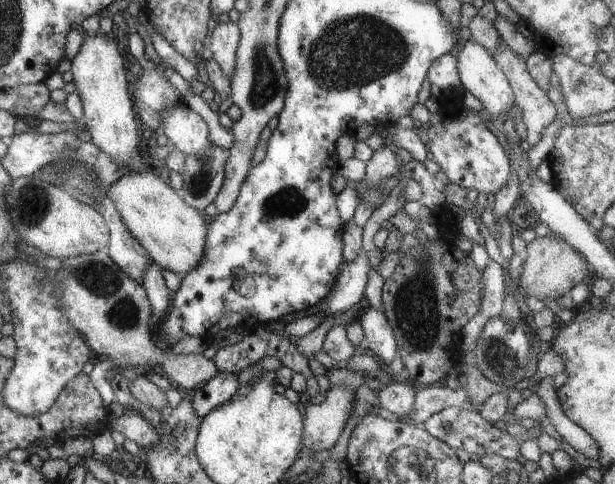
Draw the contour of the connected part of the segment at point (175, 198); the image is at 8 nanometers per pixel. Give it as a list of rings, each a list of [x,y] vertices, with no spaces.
[[[152,171],[125,174],[109,190],[127,229],[161,269],[184,277],[204,260],[207,250],[207,221],[191,208],[178,192]]]

